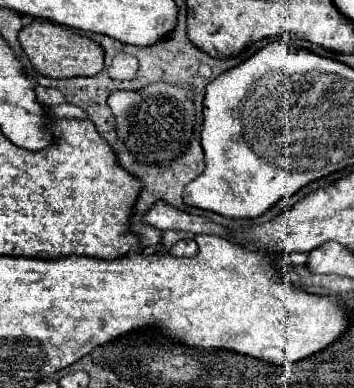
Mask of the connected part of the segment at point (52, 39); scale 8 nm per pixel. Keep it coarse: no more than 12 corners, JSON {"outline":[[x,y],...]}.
{"outline":[[33,21],[19,43],[53,79],[97,75],[99,43],[49,21]]}

